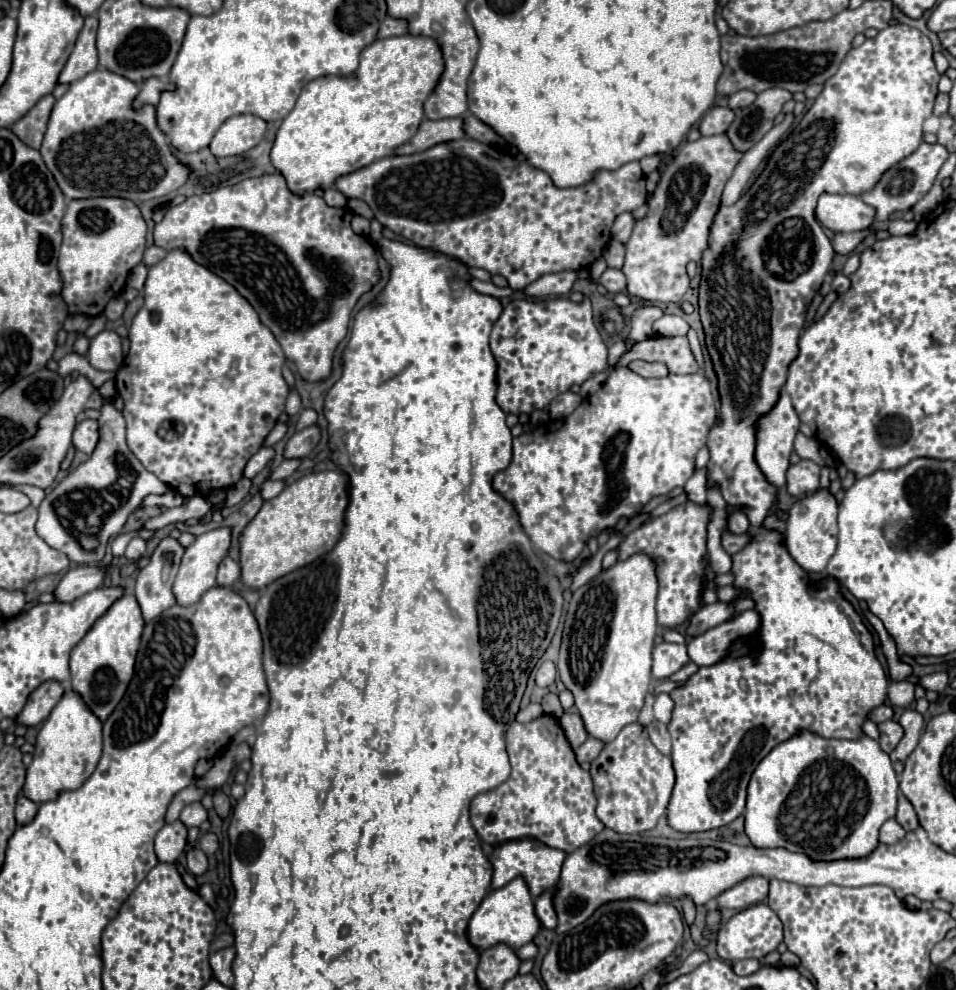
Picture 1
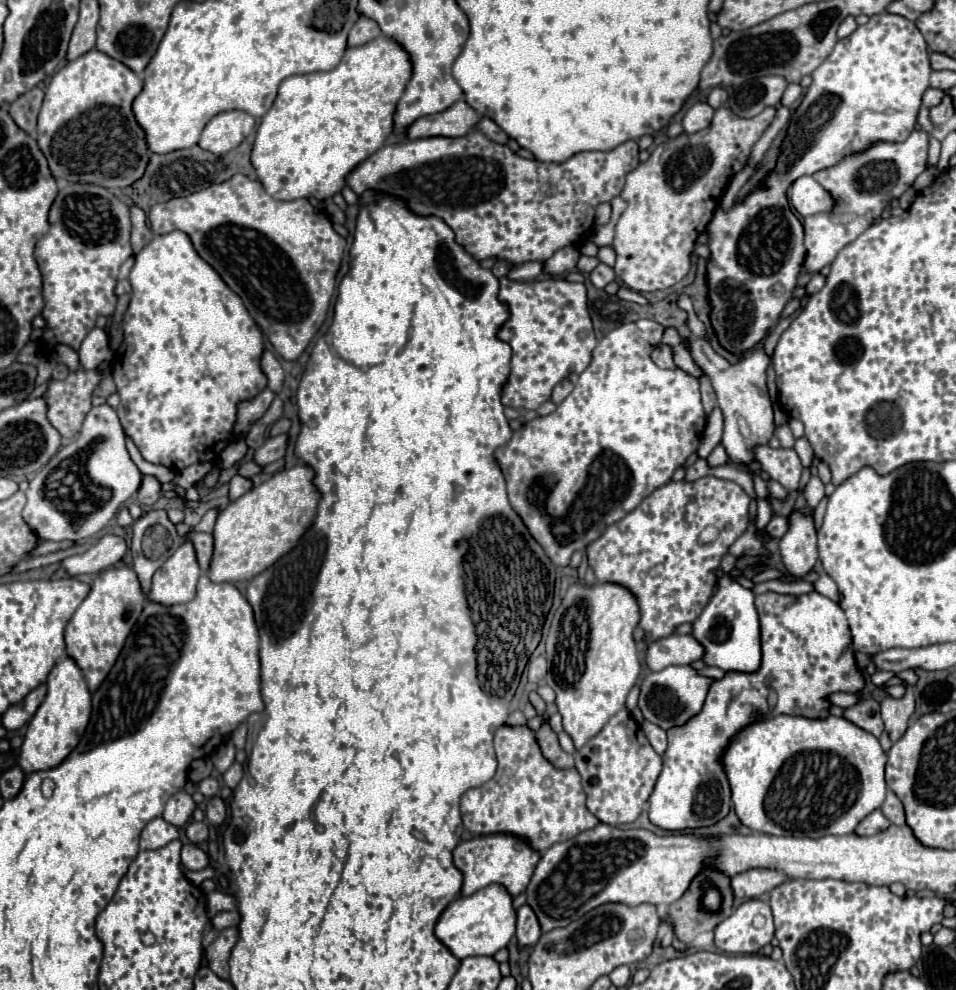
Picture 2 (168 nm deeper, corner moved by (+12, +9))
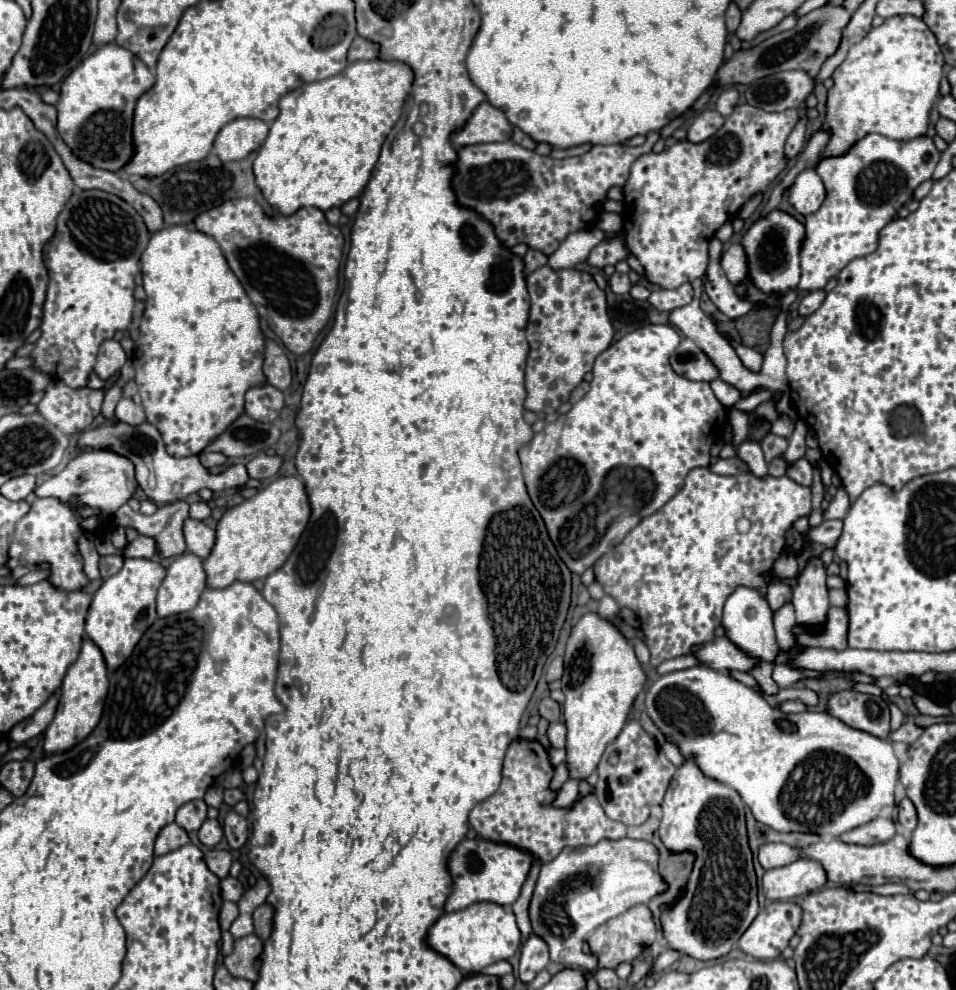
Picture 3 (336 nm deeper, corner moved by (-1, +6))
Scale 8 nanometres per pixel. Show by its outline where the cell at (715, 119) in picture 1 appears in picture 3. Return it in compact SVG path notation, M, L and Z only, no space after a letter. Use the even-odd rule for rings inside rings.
M705 109L705 111L697 113L695 119L691 121L691 125L689 125L689 129L687 129L687 133L689 133L689 135L687 135L687 141L691 141L691 143L701 143L701 141L709 139L723 123L725 123L725 117L723 117L723 115L719 115L717 111Z

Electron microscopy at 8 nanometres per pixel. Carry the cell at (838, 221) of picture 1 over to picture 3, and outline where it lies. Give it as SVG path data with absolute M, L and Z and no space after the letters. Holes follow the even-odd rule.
M805 169L797 175L795 183L789 189L789 201L801 215L815 213L825 201L825 187L815 169Z

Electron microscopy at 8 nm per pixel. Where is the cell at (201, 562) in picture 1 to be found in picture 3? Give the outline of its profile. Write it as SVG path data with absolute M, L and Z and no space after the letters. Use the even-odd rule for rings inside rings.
M183 553L177 557L159 587L157 593L157 613L159 617L169 617L193 609L205 591L205 571L203 561L197 555Z

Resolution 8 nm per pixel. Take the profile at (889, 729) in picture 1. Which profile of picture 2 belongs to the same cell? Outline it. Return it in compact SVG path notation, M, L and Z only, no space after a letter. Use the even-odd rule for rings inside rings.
M872 698L860 700L852 708L846 708L844 718L850 720L852 724L856 724L858 728L874 734L876 738L884 730L884 724L882 724L882 718L880 718L880 704L876 700L872 700Z

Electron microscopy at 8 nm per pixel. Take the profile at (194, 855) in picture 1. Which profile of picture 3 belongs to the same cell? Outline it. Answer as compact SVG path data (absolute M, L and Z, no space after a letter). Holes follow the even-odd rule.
M207 849L205 855L203 855L207 867L219 877L219 879L225 879L229 875L229 867L231 867L231 855L229 851L223 851L223 849Z

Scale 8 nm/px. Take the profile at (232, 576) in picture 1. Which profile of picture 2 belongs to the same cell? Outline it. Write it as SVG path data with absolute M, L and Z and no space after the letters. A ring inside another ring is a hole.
M190 532L190 534L184 536L184 540L188 540L188 542L194 544L200 570L202 572L208 572L210 558L212 558L212 534L206 534L206 532Z

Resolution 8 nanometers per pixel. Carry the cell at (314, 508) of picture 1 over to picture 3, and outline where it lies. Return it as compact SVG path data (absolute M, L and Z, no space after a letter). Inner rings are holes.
M277 477L255 497L227 509L215 527L215 547L203 561L207 585L213 589L223 589L235 581L251 583L277 571L295 549L309 523L309 517L311 505L301 477Z

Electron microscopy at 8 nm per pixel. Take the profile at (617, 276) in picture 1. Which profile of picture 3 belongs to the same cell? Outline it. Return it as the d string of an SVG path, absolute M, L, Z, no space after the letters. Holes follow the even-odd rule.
M613 273L613 275L609 277L609 287L611 287L611 291L617 293L617 295L629 293L631 281L629 281L629 277L627 277L625 273Z

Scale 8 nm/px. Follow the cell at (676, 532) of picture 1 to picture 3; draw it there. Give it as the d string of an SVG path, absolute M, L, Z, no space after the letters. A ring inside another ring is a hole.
M707 467L691 471L683 489L671 497L659 511L643 519L631 529L623 543L613 547L595 563L595 579L603 585L619 605L633 609L641 619L647 645L651 651L651 665L657 667L665 659L689 655L693 645L707 643L715 635L715 627L721 623L721 611L725 599L737 585L767 591L763 573L771 571L773 561L783 553L783 535L795 519L811 513L811 489L803 487L789 477L757 479L751 473L745 475L717 475Z

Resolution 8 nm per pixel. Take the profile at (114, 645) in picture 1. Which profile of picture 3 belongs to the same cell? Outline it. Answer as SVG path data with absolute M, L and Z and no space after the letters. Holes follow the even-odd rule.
M125 559L123 569L117 575L105 579L93 595L85 621L85 633L101 649L109 673L113 673L129 659L143 633L157 619L155 597L163 575L165 569L151 559Z

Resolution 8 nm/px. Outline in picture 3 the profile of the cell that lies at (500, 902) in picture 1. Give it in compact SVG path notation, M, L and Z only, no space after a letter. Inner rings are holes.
M483 901L461 911L443 913L439 921L429 929L427 943L437 949L437 953L453 961L463 973L475 973L495 961L509 959L521 945L521 931L513 911L507 911L503 905Z

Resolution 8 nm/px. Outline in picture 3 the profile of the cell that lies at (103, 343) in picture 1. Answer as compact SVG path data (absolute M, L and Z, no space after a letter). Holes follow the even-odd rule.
M107 339L99 347L99 355L97 355L97 363L95 363L95 373L101 379L109 379L125 363L127 363L127 355L125 355L123 347L115 339Z

